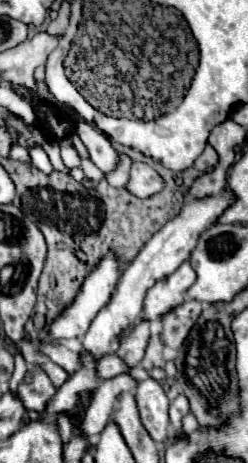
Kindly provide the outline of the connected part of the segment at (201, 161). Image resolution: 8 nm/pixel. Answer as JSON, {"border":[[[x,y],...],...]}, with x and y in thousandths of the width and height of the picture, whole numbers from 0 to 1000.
{"border":[[[839,311],[831,324],[790,341],[782,363],[790,363],[798,371],[847,371],[871,354],[879,354],[879,333],[871,333],[871,324]]]}

